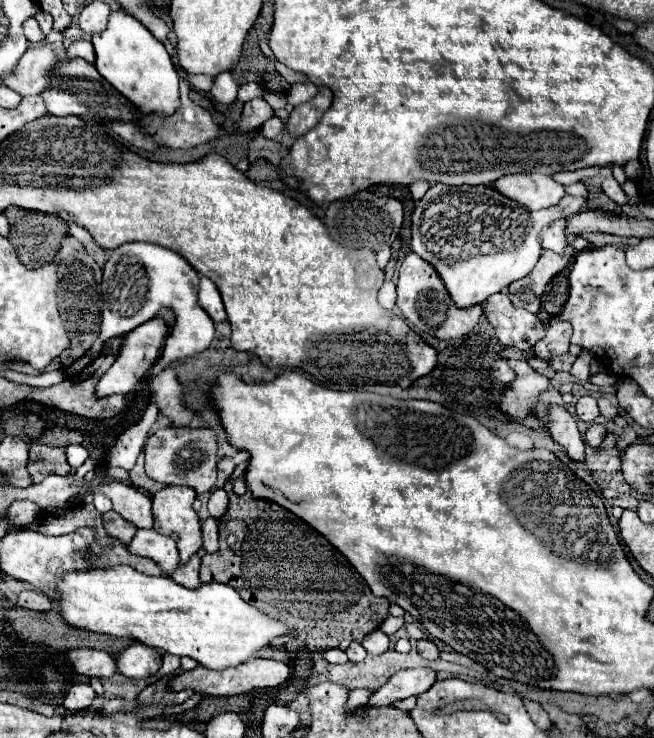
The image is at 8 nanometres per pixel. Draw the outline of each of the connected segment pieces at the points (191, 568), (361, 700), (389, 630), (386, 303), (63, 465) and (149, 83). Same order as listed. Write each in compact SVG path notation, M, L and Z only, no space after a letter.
M191 556L191 560L177 568L177 572L171 576L177 584L185 586L185 588L199 588L201 580L199 580L199 556Z
M353 690L351 696L349 696L349 700L347 700L347 710L353 710L357 706L365 706L369 702L369 698L371 698L371 694L365 696L361 690Z
M387 616L385 618L385 622L381 624L381 630L387 634L387 636L391 636L391 634L395 634L401 626L403 626L405 622L403 622L403 618L395 618L395 616Z
M385 282L383 288L379 290L379 304L387 310L395 310L395 284L393 282Z
M31 444L27 470L29 470L35 484L39 484L41 480L45 480L51 474L67 476L69 474L69 464L65 460L65 450L55 448L55 446Z
M113 12L109 28L93 36L99 74L143 114L171 116L179 108L179 74L161 42L131 14Z

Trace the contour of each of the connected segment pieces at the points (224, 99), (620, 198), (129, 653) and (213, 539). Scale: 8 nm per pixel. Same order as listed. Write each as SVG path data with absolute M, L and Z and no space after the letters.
M223 72L223 74L219 74L219 76L215 78L215 84L213 84L213 88L209 90L209 94L211 94L217 102L221 102L221 104L231 104L231 102L235 102L235 98L237 98L237 90L239 90L239 86L237 86L237 82L233 80L231 72Z
M605 178L605 180L603 180L603 192L605 192L615 204L619 204L619 206L627 204L627 196L625 196L625 192L621 190L621 186L619 186L619 182L617 182L615 178Z
M131 644L115 656L115 662L117 672L127 678L149 678L161 668L161 654L143 644Z
M207 518L203 522L203 548L207 552L217 552L217 520Z

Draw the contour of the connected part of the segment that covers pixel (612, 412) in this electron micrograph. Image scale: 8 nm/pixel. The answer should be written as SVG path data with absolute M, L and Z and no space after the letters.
M599 398L599 410L601 410L601 414L607 418L607 420L615 420L619 415L618 408L615 408L607 398Z

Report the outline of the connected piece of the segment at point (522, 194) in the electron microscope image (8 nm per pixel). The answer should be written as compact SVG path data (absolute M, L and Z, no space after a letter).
M505 174L491 188L529 210L551 208L565 196L565 188L545 174Z

